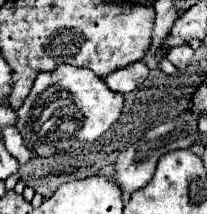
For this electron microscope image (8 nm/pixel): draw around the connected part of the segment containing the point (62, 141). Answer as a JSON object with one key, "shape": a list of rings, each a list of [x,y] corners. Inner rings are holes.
{"shape":[[[60,65],[52,73],[40,73],[30,95],[18,109],[18,131],[28,149],[36,155],[52,157],[64,151],[84,149],[96,143],[122,115],[124,95],[108,89],[104,79],[98,79],[90,69]]]}

